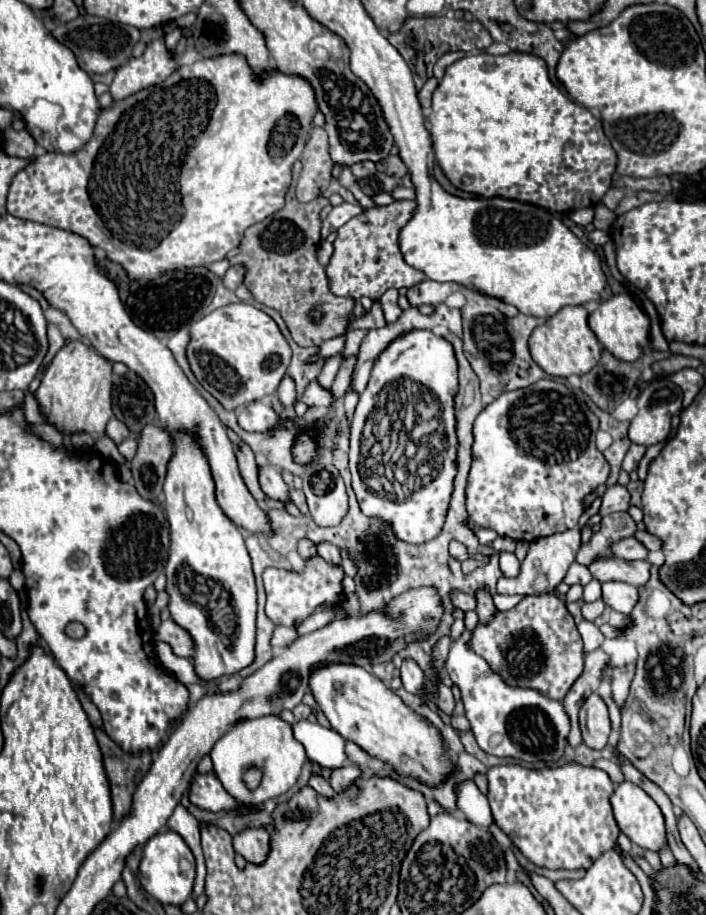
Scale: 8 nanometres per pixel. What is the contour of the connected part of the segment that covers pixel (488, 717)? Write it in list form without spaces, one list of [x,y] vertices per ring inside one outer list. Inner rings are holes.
[[[467,611],[465,631],[459,639],[451,643],[445,671],[449,673],[451,681],[461,689],[465,715],[471,723],[471,731],[475,733],[479,747],[495,757],[511,757],[525,763],[557,763],[565,755],[565,747],[569,745],[567,737],[571,731],[571,723],[565,707],[537,689],[507,685],[499,673],[491,671],[485,659],[479,657],[469,643],[477,623],[477,613]]]

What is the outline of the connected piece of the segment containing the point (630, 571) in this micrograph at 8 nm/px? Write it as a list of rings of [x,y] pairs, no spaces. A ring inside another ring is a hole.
[[[597,559],[589,565],[589,571],[599,581],[623,581],[629,585],[647,585],[649,581],[649,561],[623,561],[623,559]]]

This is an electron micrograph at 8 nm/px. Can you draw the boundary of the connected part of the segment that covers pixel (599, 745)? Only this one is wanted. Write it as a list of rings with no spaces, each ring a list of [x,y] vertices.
[[[593,693],[583,709],[579,711],[579,721],[581,721],[581,731],[583,731],[583,741],[591,749],[603,749],[609,741],[611,733],[611,721],[609,721],[609,711],[603,699]]]

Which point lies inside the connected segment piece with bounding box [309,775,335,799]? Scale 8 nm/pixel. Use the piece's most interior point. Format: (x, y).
(318, 783)

